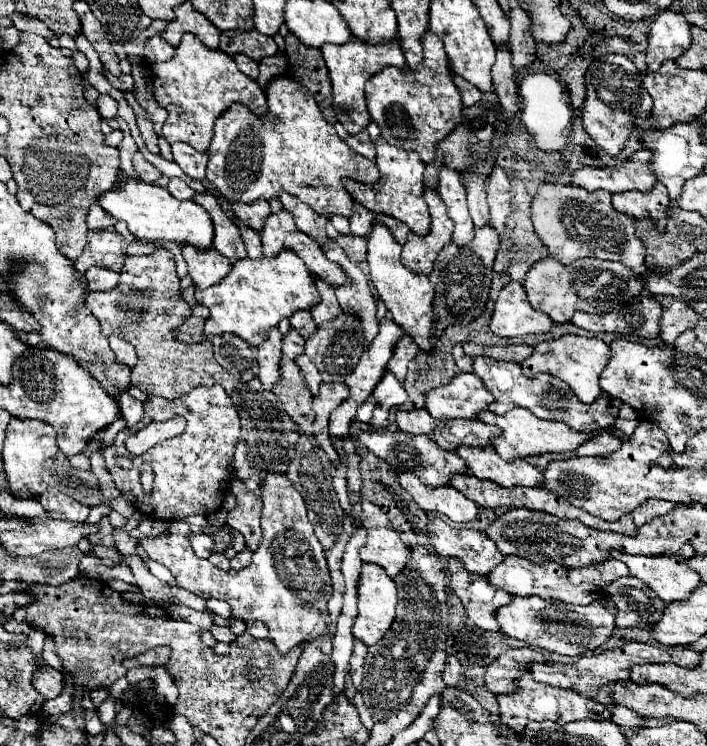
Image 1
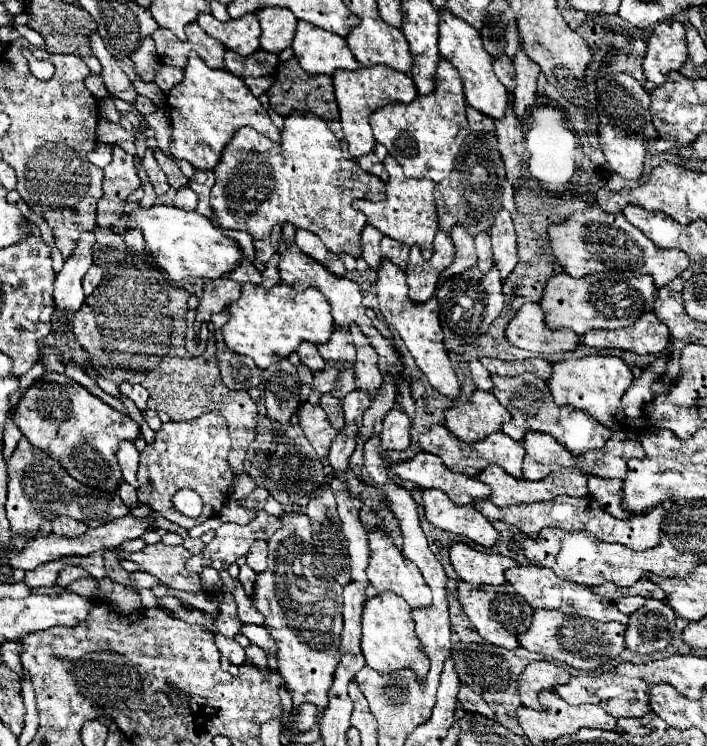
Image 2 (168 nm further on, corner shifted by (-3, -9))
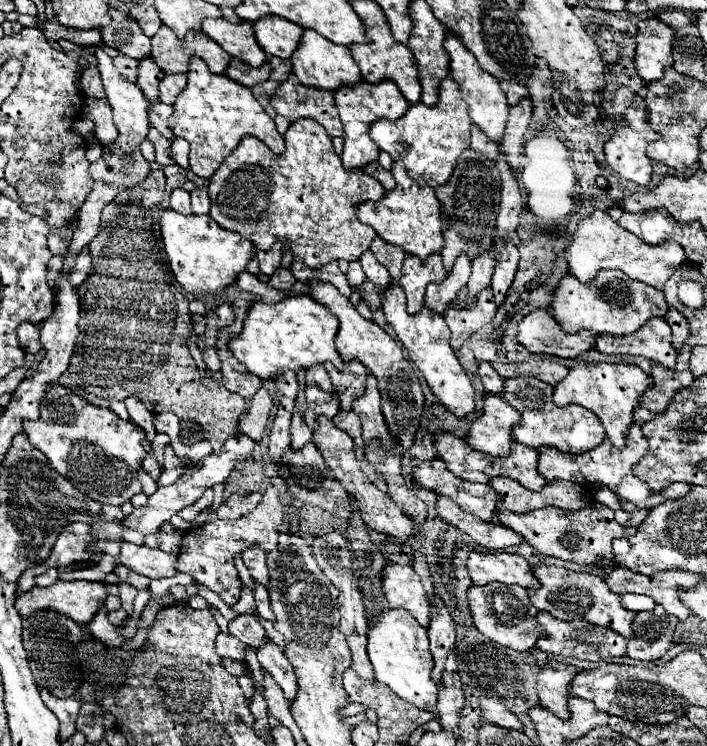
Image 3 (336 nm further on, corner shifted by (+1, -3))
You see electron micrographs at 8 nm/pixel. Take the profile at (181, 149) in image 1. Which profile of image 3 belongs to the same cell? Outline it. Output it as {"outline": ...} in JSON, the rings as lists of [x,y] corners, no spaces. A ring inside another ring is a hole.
{"outline":[[[196,187],[192,191],[192,213],[210,213],[210,199],[206,187]]]}

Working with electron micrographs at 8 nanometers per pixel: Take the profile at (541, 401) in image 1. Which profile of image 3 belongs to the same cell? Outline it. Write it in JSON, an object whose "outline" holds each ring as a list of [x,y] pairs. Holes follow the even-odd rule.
{"outline":[[[536,377],[504,379],[504,393],[500,393],[500,397],[520,411],[522,421],[512,427],[512,437],[528,447],[538,449],[542,445],[550,445],[564,453],[584,453],[598,447],[606,437],[600,419],[592,411],[582,405],[556,407],[552,401],[552,385]]]}

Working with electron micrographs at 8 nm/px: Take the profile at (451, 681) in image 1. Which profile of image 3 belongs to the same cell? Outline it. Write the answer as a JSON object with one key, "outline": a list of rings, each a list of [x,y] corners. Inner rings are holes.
{"outline":[[[482,697],[480,699],[480,713],[486,723],[494,723],[506,729],[522,729],[522,723],[496,699]]]}

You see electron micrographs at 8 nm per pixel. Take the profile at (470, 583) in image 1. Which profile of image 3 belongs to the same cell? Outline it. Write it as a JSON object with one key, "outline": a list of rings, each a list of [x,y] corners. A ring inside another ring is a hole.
{"outline":[[[488,583],[484,587],[472,585],[466,593],[468,605],[472,611],[474,627],[488,639],[510,647],[514,651],[528,651],[534,647],[538,637],[544,637],[544,629],[536,623],[538,609],[530,603],[526,589],[520,585],[504,585],[504,583]]]}

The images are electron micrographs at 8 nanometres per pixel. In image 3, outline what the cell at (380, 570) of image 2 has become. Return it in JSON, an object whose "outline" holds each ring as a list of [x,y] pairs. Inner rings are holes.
{"outline":[[[386,563],[382,569],[382,589],[390,607],[408,609],[422,627],[428,627],[430,611],[426,591],[410,565]]]}

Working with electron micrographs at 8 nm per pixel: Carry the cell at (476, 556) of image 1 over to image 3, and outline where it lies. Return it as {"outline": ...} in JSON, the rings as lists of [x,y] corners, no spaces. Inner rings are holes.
{"outline":[[[472,551],[466,559],[466,567],[470,573],[470,579],[474,585],[486,585],[490,581],[500,581],[504,585],[522,585],[522,587],[536,587],[538,581],[536,577],[532,577],[532,567],[528,565],[528,561],[520,555],[510,555],[510,553],[476,553]]]}

